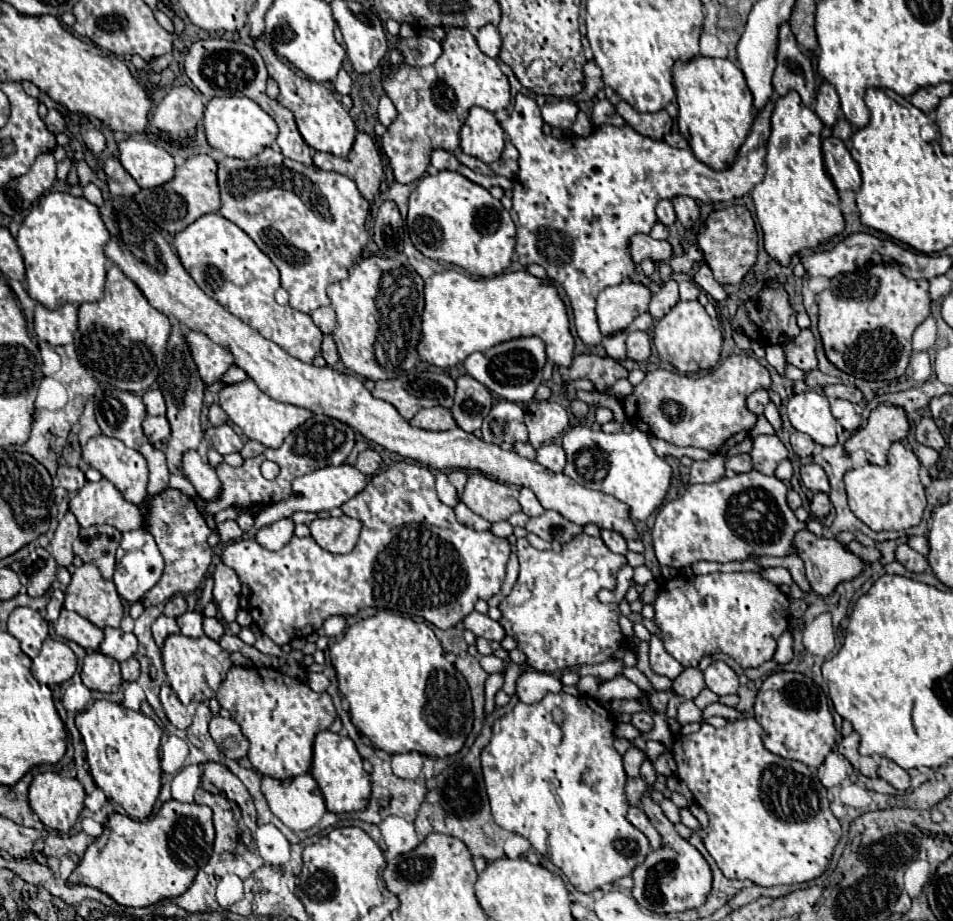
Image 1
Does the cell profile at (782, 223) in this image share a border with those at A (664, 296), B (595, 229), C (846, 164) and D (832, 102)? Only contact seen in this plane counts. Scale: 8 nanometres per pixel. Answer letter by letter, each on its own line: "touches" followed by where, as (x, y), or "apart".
A: apart
B: touches (765, 146)
C: touches (825, 168)
D: touches (817, 116)

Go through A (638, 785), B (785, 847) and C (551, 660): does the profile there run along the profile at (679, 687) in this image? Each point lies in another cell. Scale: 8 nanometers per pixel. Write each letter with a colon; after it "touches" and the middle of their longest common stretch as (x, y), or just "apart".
A: apart
B: apart
C: apart

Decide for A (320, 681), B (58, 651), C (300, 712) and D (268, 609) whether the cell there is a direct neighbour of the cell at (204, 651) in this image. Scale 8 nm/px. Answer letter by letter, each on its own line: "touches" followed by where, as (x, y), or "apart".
A: apart
B: apart
C: touches (223, 680)
D: apart

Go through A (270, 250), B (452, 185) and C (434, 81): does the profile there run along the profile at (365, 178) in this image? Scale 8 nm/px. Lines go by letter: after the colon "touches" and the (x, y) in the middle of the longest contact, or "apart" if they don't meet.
A: touches (344, 176)
B: apart
C: touches (381, 153)

